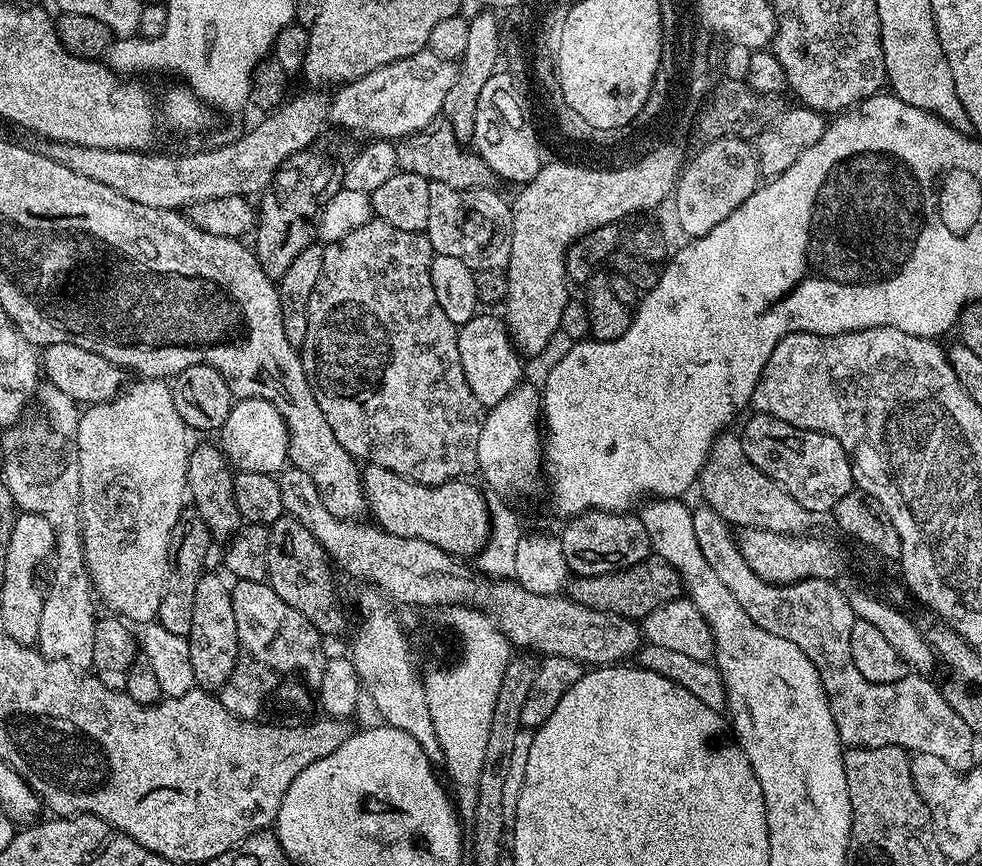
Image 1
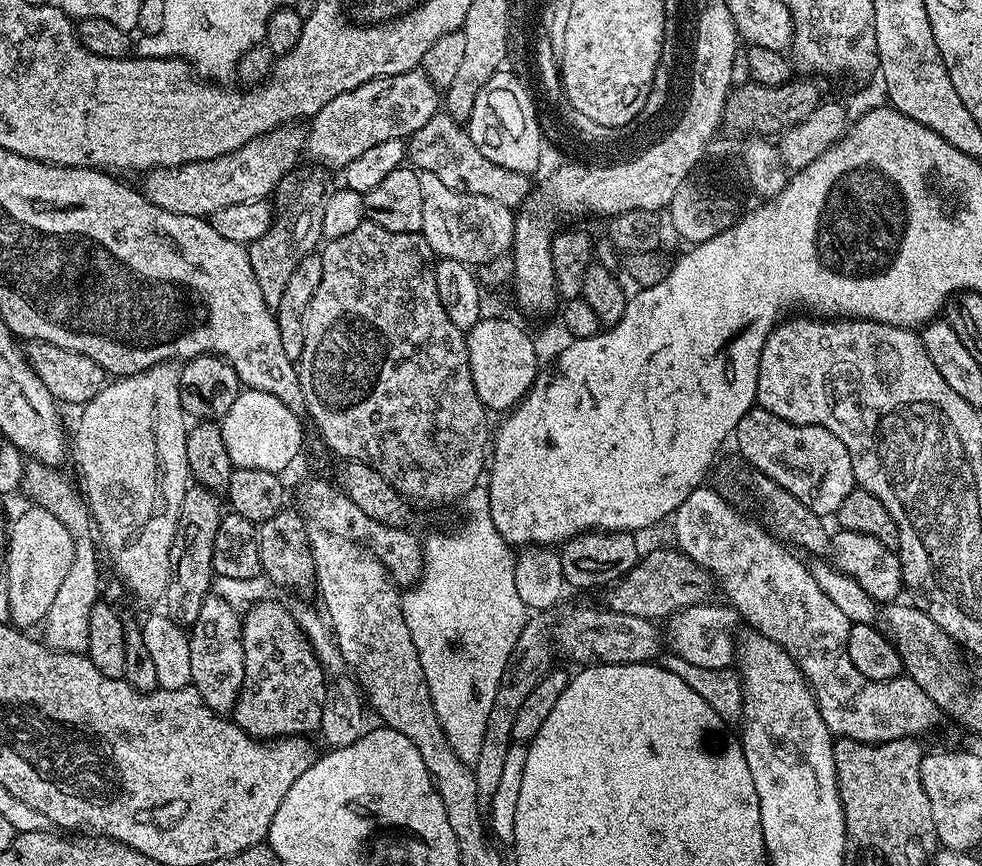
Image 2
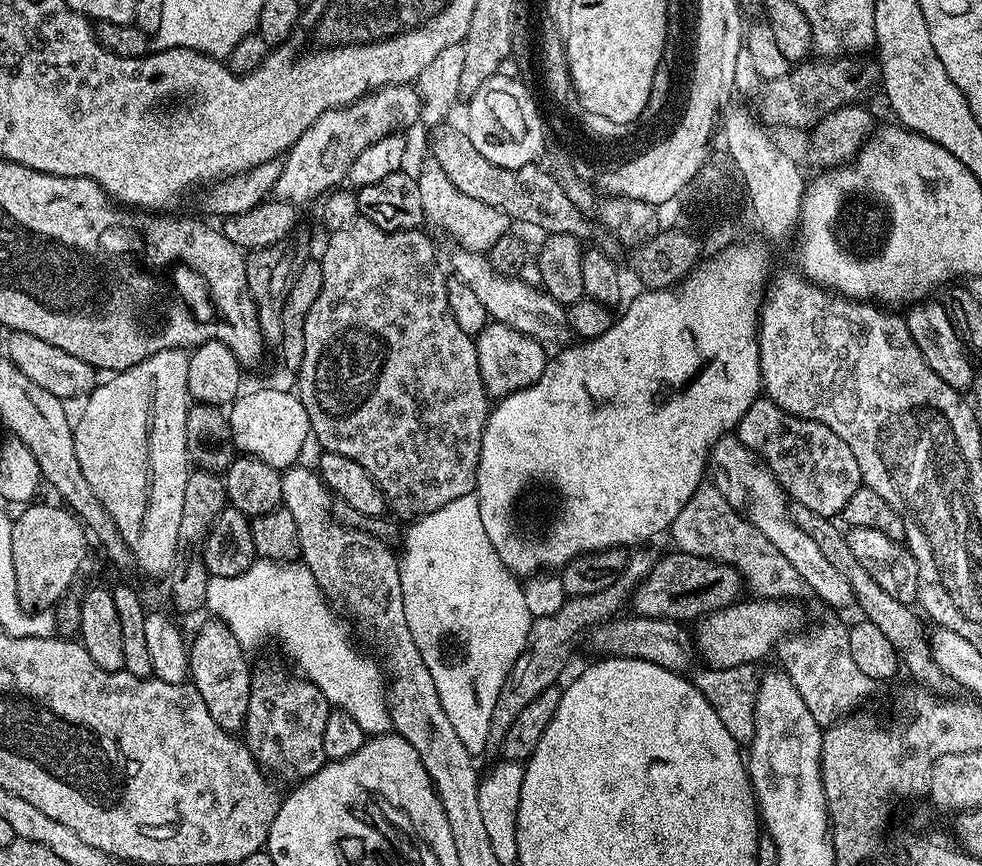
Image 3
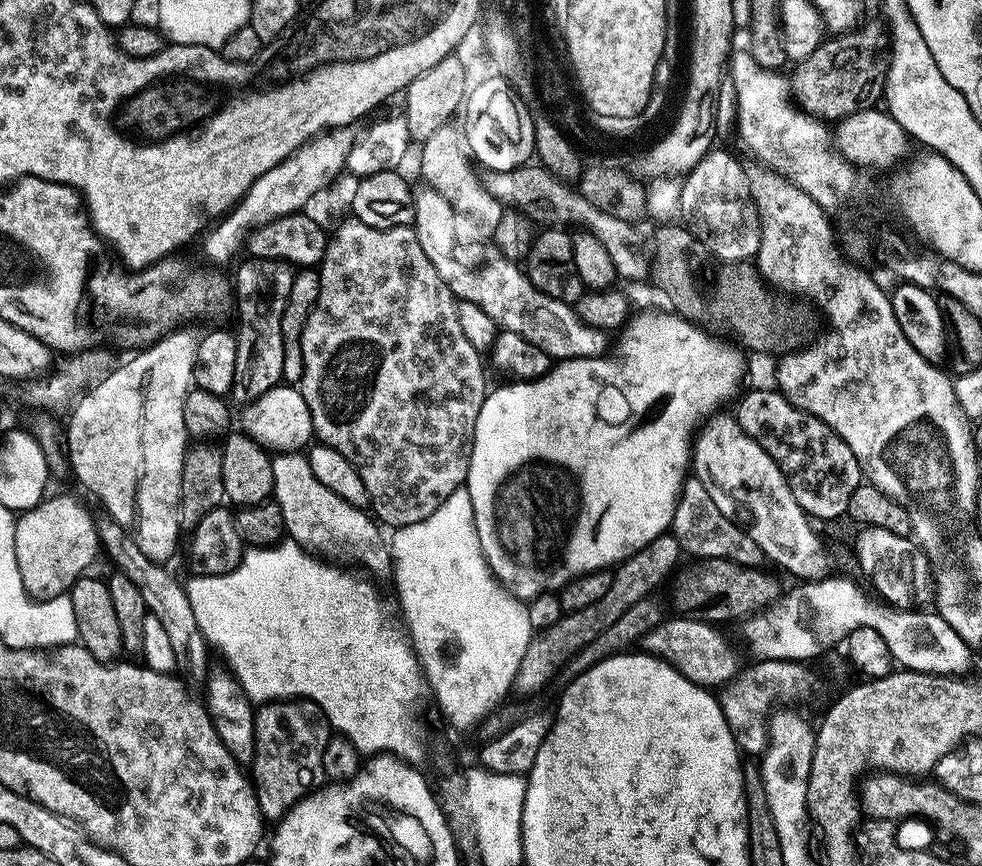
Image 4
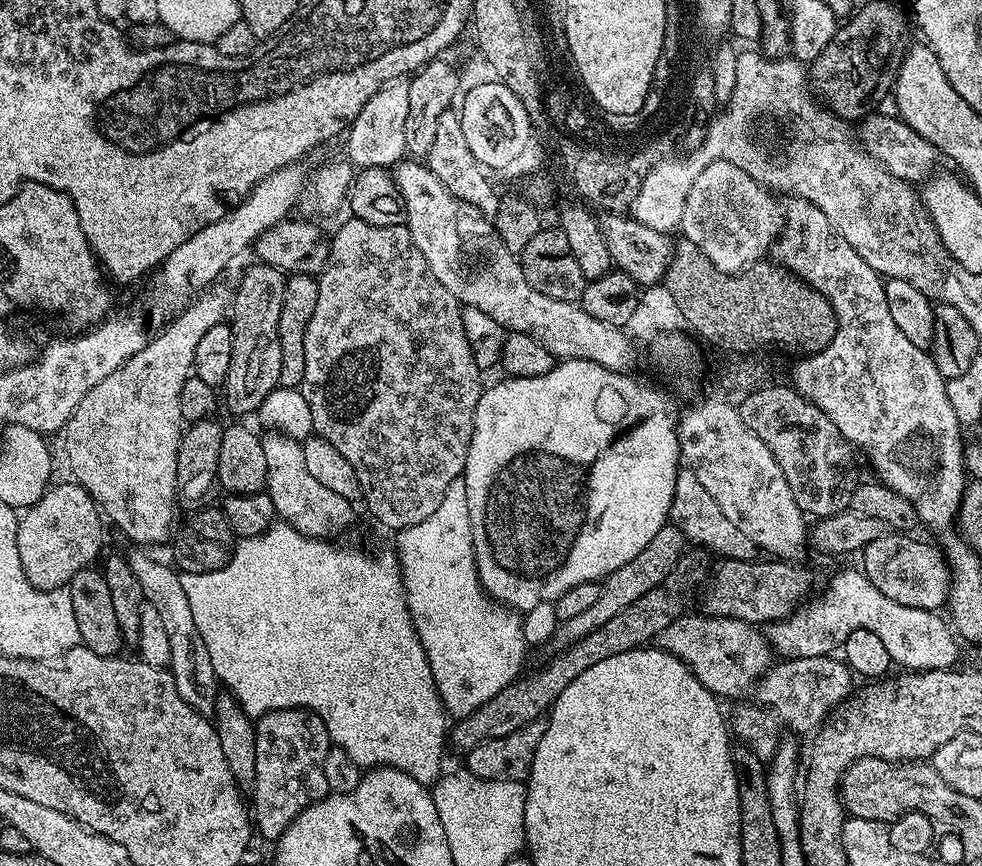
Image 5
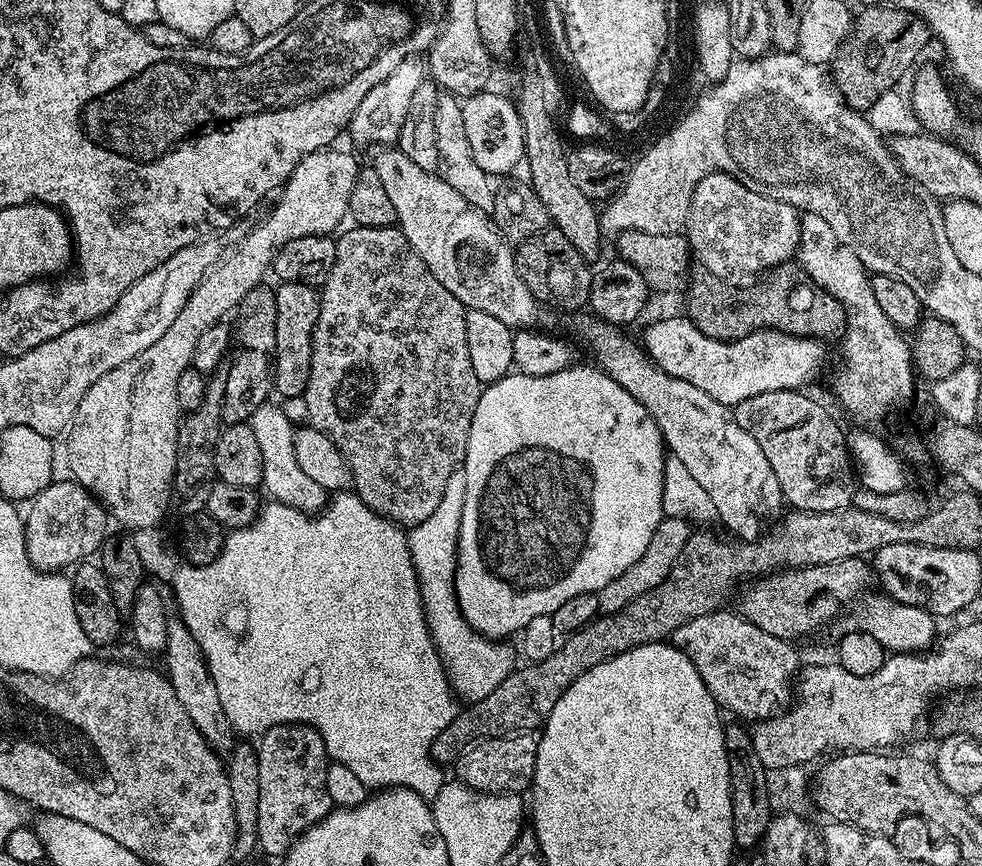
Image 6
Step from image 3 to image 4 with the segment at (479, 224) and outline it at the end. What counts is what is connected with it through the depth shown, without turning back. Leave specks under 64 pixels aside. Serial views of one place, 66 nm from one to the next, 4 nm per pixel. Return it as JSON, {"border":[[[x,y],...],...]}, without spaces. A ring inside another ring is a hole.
{"border":[[[445,126],[442,130],[434,130],[430,138],[426,138],[419,145],[420,148],[420,176],[427,187],[433,188],[452,204],[452,209],[457,214],[464,212],[481,220],[487,226],[496,224],[502,212],[502,205],[493,198],[489,192],[480,185],[477,173],[468,169],[470,164],[470,153],[468,151],[468,139],[464,137],[459,127]]]}

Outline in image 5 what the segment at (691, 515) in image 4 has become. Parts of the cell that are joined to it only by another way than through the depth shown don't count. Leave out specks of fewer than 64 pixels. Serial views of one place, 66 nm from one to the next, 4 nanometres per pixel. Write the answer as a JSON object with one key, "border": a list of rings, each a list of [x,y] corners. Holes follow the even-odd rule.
{"border":[[[687,466],[681,467],[676,474],[676,485],[672,494],[671,523],[682,530],[685,541],[689,545],[697,544],[697,549],[707,550],[709,553],[717,552],[717,557],[725,560],[756,560],[758,549],[726,514],[718,507],[718,502],[710,498],[710,494],[702,487],[702,482],[694,478],[692,471]],[[704,548],[709,548],[704,549]],[[712,551],[712,552],[711,552]]]}

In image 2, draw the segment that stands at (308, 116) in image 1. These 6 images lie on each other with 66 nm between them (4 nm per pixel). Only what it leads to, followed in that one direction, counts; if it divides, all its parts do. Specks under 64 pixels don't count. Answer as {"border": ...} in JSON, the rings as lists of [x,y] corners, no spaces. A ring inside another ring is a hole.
{"border":[[[303,127],[275,128],[218,158],[179,164],[176,168],[153,168],[143,177],[142,195],[154,206],[162,206],[162,210],[210,218],[226,206],[238,206],[238,202],[268,200],[291,173],[288,171],[295,166],[296,159],[302,156],[305,148],[306,132]]]}

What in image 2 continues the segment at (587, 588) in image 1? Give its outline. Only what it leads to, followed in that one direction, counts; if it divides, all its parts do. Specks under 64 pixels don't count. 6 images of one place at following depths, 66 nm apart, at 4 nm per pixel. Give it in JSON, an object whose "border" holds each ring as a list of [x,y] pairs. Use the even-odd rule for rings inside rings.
{"border":[[[675,547],[656,548],[652,553],[641,555],[628,575],[621,576],[607,589],[606,607],[618,614],[634,614],[634,618],[646,618],[653,622],[663,621],[676,612],[686,610],[709,599],[714,577],[698,566],[685,552]]]}

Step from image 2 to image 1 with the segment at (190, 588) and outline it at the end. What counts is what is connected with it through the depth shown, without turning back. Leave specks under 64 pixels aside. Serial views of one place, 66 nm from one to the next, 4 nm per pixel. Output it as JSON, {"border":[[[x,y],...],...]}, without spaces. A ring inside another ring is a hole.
{"border":[[[195,510],[181,512],[178,522],[174,522],[174,530],[170,530],[168,543],[168,581],[162,594],[162,602],[158,606],[156,620],[166,630],[179,636],[188,636],[190,626],[194,626],[194,590],[198,590],[200,577],[206,571],[204,559],[208,556],[208,547],[213,547],[214,541],[206,522]]]}

